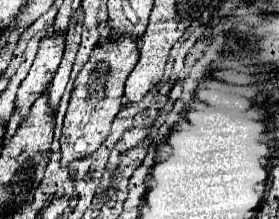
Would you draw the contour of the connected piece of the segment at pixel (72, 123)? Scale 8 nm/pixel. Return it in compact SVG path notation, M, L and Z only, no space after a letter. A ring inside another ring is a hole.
M130 37L106 39L102 47L94 47L88 63L82 67L82 71L74 81L70 105L64 117L64 127L60 135L62 167L68 167L72 161L92 155L110 135L110 125L118 115L118 111L122 109L124 83L132 73L136 61L138 61L138 47L134 41L130 41Z

